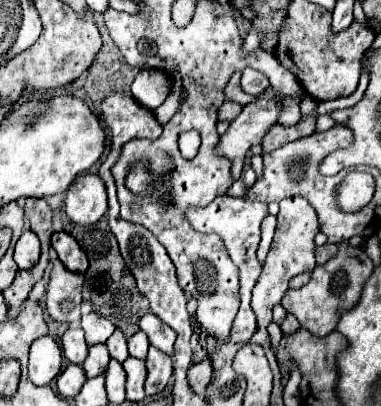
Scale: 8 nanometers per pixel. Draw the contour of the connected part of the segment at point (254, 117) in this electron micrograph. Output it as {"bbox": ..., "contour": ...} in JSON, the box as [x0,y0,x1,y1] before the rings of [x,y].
{"bbox":[215,89,281,179],"contour":[[[267,89],[255,103],[243,107],[241,115],[231,121],[229,129],[221,135],[215,153],[231,161],[231,177],[239,179],[243,161],[253,145],[259,145],[267,127],[277,123],[281,105],[275,103],[275,91]]]}

